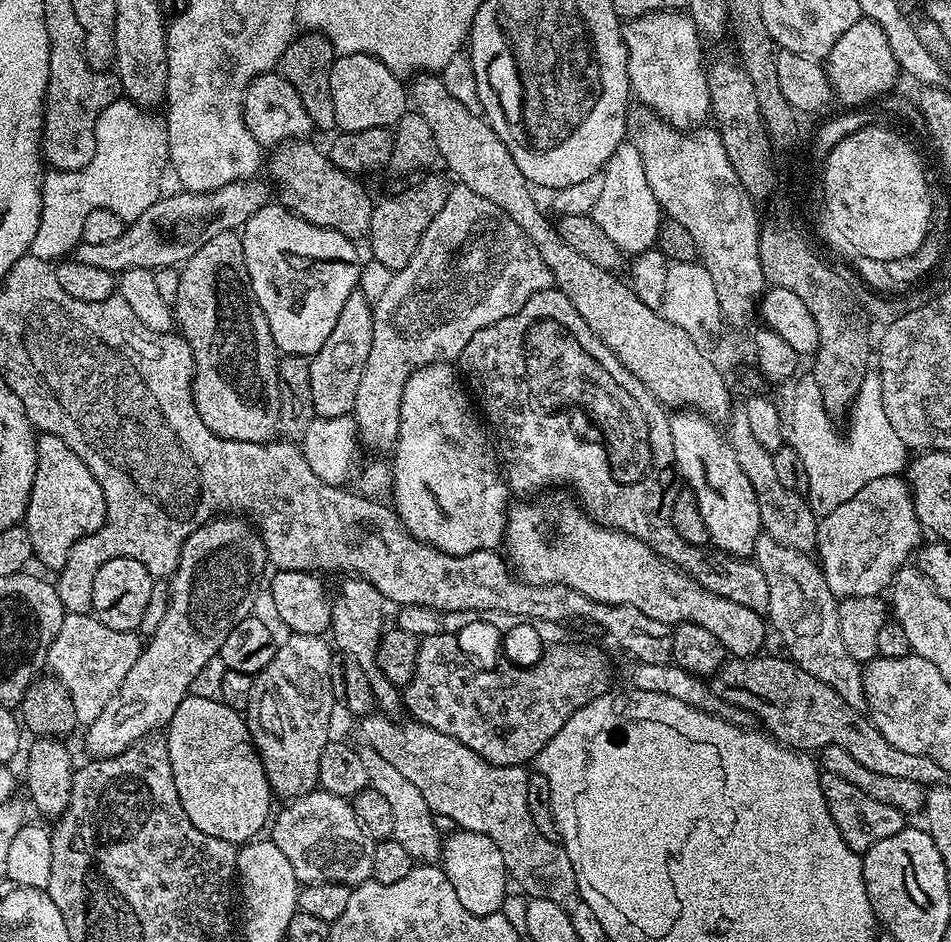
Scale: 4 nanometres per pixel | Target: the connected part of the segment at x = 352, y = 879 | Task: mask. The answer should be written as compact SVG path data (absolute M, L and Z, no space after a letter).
M315 788L285 804L271 821L270 838L289 859L301 885L334 882L353 888L371 879L377 843L359 825L357 814L345 797Z

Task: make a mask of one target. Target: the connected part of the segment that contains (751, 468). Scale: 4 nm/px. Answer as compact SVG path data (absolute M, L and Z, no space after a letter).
M743 410L733 411L732 415L728 417L726 439L734 450L734 458L738 458L738 466L742 466L742 474L746 474L746 478L754 490L754 498L758 498L761 529L770 538L807 553L811 544L813 547L818 540L818 517L812 512L810 504L801 493L790 490L787 486L782 486L782 482L778 482L772 453L767 452L754 439L754 433Z

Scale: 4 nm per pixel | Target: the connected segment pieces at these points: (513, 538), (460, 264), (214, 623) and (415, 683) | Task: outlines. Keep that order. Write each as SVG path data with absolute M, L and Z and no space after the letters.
M524 500L509 507L502 548L523 583L565 584L600 604L627 604L669 626L700 624L736 658L751 658L763 649L770 628L761 613L710 594L638 538L597 524L572 500Z
M461 184L451 187L445 205L426 228L410 262L393 273L387 289L373 301L374 342L370 342L366 370L362 370L362 382L358 382L358 395L351 410L361 445L376 452L395 445L400 429L402 390L406 390L412 372L427 364L455 361L462 354L463 344L470 342L478 330L486 330L486 326L494 326L494 322L517 313L530 297L550 287L553 287L552 272L522 228L469 187Z
M224 514L213 518L207 524L201 524L180 551L178 566L172 571L168 586L168 609L166 618L158 622L158 630L154 630L147 637L146 643L140 649L138 662L130 666L126 678L122 678L122 686L106 702L102 714L94 718L94 722L87 725L84 744L88 747L88 756L99 758L113 756L126 750L134 742L151 732L167 729L174 718L174 710L182 706L182 702L190 695L194 678L210 662L210 658L220 655L222 642L226 642L226 634L234 630L238 622L253 615L256 604L256 591L260 588L260 575L266 569L266 553L259 531L247 519L236 514Z
M430 634L420 640L414 674L402 692L403 707L408 708L417 723L433 728L435 732L450 734L450 738L462 742L462 746L474 750L474 754L494 766L527 765L535 761L546 742L562 730L562 726L579 708L610 688L608 664L598 649L579 648L572 642L552 644L548 649L549 652L529 668L479 668L462 662L456 634Z

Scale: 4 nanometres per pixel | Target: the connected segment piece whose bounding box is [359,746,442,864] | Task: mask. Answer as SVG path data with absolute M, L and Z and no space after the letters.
M361 747L359 753L366 766L368 787L378 790L378 794L386 798L386 803L390 806L390 814L394 814L392 839L397 840L411 854L413 861L421 864L436 864L441 859L442 835L435 828L432 807L428 805L426 798L422 798L418 786L414 786L414 782L409 782L403 774L398 774L398 769L390 766L390 762L386 762L386 758L382 758L382 754L378 754L372 748Z

